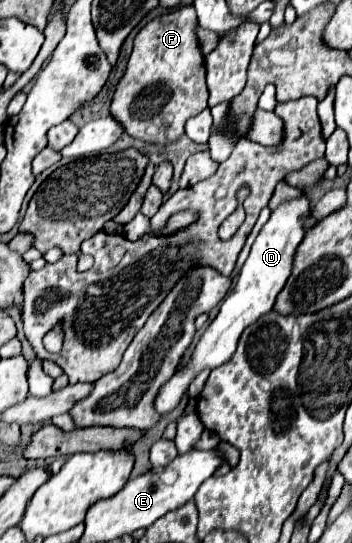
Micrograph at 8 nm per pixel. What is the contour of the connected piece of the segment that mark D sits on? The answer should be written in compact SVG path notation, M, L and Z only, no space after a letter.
M303 194L299 198L279 204L271 212L271 218L267 220L267 224L261 228L259 236L255 238L251 252L231 288L231 292L225 296L217 318L207 326L205 334L201 336L191 362L185 368L179 368L175 372L175 376L159 390L159 396L155 400L155 410L163 410L163 412L173 410L179 404L179 400L181 400L183 392L187 390L187 386L191 384L191 380L203 368L217 368L217 366L225 364L233 356L233 352L237 348L237 340L243 334L243 330L247 326L251 326L257 318L261 318L261 314L265 314L273 308L277 294L283 290L287 278L291 276L295 250L301 244L301 238L305 238L303 220L305 220L305 216L309 216L309 210L311 210L311 200Z

